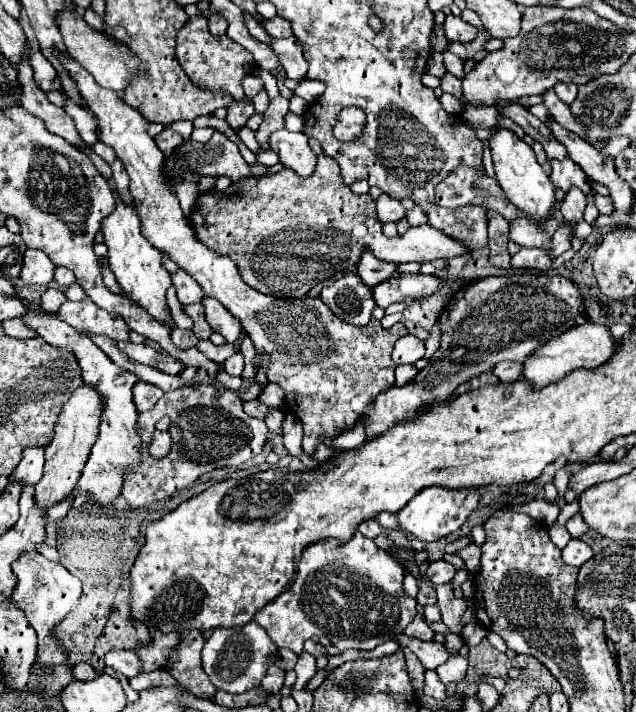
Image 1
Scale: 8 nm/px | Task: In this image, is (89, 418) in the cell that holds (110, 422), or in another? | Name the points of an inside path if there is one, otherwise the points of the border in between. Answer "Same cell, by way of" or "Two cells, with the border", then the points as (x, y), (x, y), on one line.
Two cells, with the border (93, 447), (99, 436), (100, 414), (105, 406), (105, 400), (98, 392)

